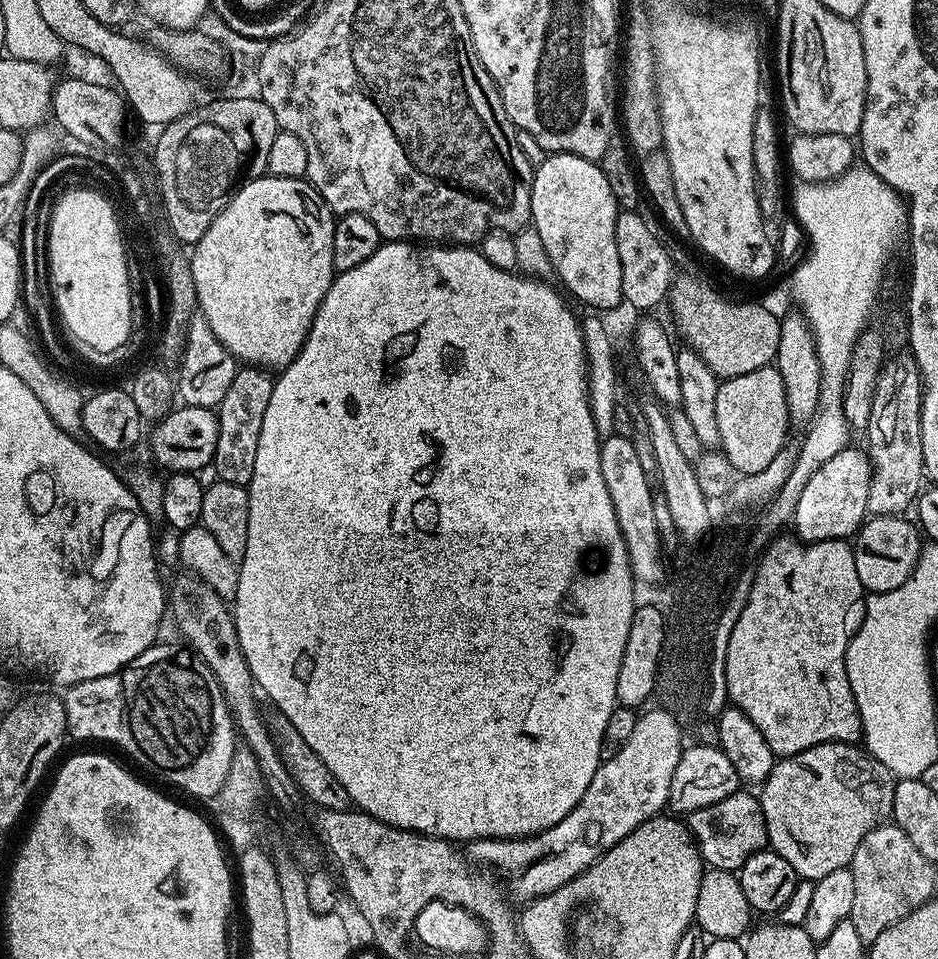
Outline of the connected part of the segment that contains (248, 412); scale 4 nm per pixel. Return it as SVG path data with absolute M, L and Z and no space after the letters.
M255 366L241 367L234 382L230 382L230 390L226 390L226 398L222 398L218 409L218 446L214 469L219 479L247 486L254 478L258 434L262 434L262 418L266 418L266 406L270 402L273 383L273 377L267 371Z

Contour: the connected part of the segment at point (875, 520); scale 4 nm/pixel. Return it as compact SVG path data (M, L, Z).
M873 516L860 525L860 531L854 537L852 553L858 582L862 582L865 593L898 590L898 586L902 586L912 573L922 547L921 529L913 521L912 524L904 516Z

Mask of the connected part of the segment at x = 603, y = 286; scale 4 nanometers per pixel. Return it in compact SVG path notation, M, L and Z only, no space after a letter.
M569 152L545 155L541 164L535 165L532 173L532 219L531 227L536 229L546 254L550 254L555 275L581 300L589 304L589 309L621 307L622 262L618 262L618 246L614 242L614 226L618 211L614 194L600 169L599 163L575 156Z

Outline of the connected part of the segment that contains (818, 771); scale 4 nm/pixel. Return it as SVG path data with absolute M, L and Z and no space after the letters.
M819 744L802 750L795 758L777 759L758 792L771 851L786 858L797 877L813 882L849 867L863 836L891 817L895 789L896 780L888 767L854 744Z

